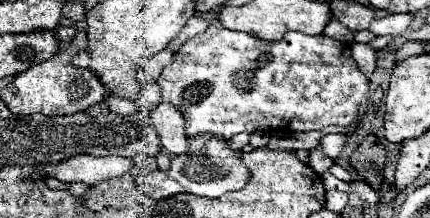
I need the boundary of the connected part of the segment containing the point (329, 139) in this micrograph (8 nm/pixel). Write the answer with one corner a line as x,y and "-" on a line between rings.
324,135
320,141
320,147
330,159
338,159
344,145
346,145
346,135

